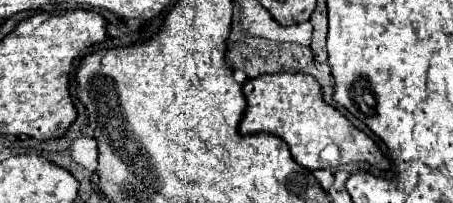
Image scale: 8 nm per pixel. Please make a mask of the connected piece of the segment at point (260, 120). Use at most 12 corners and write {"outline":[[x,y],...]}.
{"outline":[[307,74],[243,84],[243,136],[269,132],[307,170],[367,162],[379,146]]}

